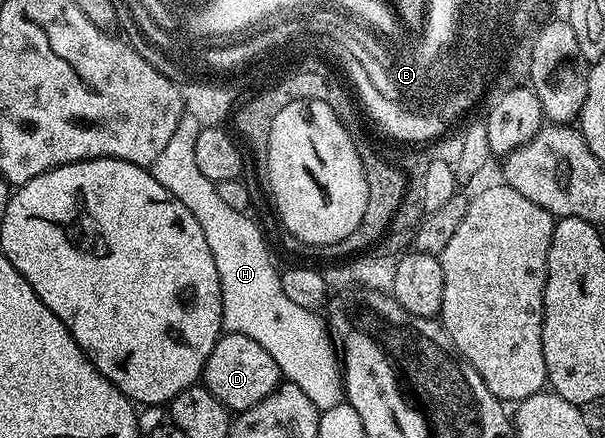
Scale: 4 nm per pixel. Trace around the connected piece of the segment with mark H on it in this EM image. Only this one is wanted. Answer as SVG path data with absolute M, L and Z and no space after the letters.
M183 115L181 122L176 126L176 134L172 134L168 146L160 150L160 158L152 166L156 182L164 186L164 190L172 190L188 210L192 210L192 218L200 222L200 230L204 230L204 238L208 238L208 250L212 250L212 258L216 262L216 274L220 274L220 288L222 290L222 327L226 332L232 334L244 334L252 338L252 342L260 342L268 354L280 366L283 377L289 383L300 386L312 406L316 406L319 413L324 410L332 410L332 406L343 403L344 389L342 386L342 369L340 367L340 356L336 351L336 345L330 335L327 321L322 320L317 311L310 311L303 306L296 306L295 303L284 294L281 288L281 275L279 269L270 265L270 248L262 237L262 228L245 212L232 210L220 198L217 184L214 181L204 178L196 166L196 138L198 137L199 126L195 119Z

